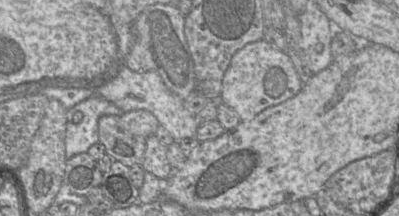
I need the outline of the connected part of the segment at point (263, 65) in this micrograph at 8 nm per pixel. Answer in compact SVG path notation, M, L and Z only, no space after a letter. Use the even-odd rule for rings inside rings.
M261 39L245 45L232 56L223 76L220 96L240 121L249 121L263 110L293 98L302 86L289 56Z

